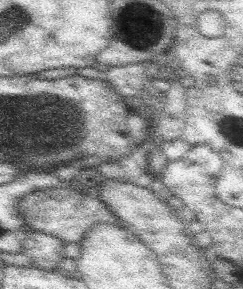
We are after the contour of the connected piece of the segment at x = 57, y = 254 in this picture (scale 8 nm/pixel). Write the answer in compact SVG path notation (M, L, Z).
M32 233L22 236L22 244L25 249L27 262L39 269L57 270L59 261L65 259L65 243L55 235L47 233Z

